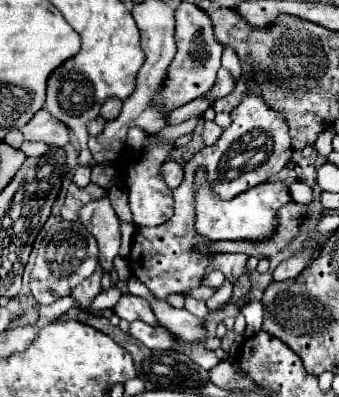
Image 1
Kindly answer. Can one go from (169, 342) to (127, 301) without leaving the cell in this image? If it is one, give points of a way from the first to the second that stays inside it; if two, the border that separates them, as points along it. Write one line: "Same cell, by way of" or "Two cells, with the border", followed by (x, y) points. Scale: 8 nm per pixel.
Two cells, with the border (130, 322), (139, 321), (146, 322), (150, 325), (155, 326), (160, 325)

